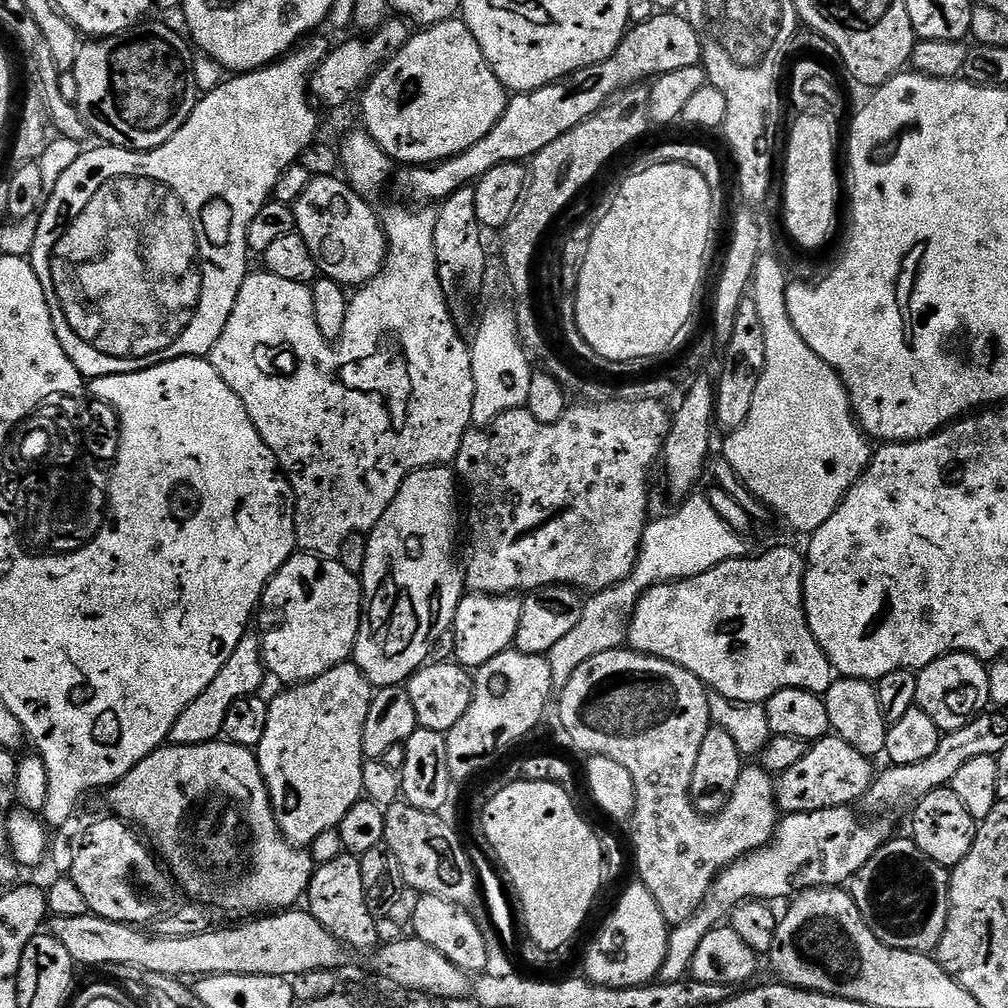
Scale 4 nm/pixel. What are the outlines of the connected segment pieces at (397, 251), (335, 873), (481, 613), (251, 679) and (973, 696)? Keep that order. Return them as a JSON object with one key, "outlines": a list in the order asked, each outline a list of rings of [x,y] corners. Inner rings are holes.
{"outlines":[[[[408,207],[412,208],[392,208],[388,213],[383,213],[382,223],[388,239],[387,258],[384,260],[383,270],[370,283],[355,291],[357,294],[354,294],[351,329],[354,346],[349,348],[348,356],[335,352],[332,349],[335,347],[330,346],[329,341],[322,338],[314,322],[314,298],[311,287],[289,282],[286,278],[278,278],[263,270],[253,271],[242,282],[242,290],[238,290],[234,310],[230,310],[230,322],[226,322],[226,330],[218,334],[218,342],[214,342],[210,353],[214,370],[218,370],[218,374],[222,374],[222,382],[226,382],[226,386],[230,386],[234,394],[238,394],[242,406],[246,406],[246,414],[250,414],[250,422],[254,422],[258,434],[262,434],[262,442],[270,446],[281,469],[291,477],[292,493],[296,495],[296,546],[304,554],[315,554],[325,558],[339,557],[340,547],[355,532],[367,534],[372,531],[373,526],[382,518],[382,514],[386,514],[390,502],[394,502],[402,482],[410,473],[417,472],[419,468],[451,465],[462,446],[462,438],[470,431],[472,407],[476,397],[472,354],[466,340],[464,344],[463,338],[460,337],[461,329],[452,318],[449,301],[444,301],[446,289],[438,278],[434,247],[436,208]]],[[[345,854],[334,858],[334,862],[319,865],[312,873],[312,881],[306,893],[306,908],[330,934],[341,944],[352,948],[375,949],[378,944],[377,917],[370,914],[366,906],[366,890],[362,886],[360,857]]],[[[474,592],[464,595],[451,627],[456,639],[455,663],[475,670],[490,662],[490,658],[498,658],[498,654],[509,651],[516,642],[523,605],[523,599],[516,594],[486,596],[482,592]]],[[[246,634],[238,642],[234,654],[226,658],[226,666],[218,670],[218,678],[178,714],[178,722],[168,735],[168,744],[177,744],[178,746],[198,746],[199,744],[209,744],[211,740],[217,739],[222,733],[222,722],[226,722],[226,710],[230,710],[230,702],[234,702],[243,696],[255,696],[261,691],[260,687],[264,684],[266,669],[264,666],[264,649],[259,635]]],[[[951,652],[939,656],[930,666],[919,669],[916,677],[918,694],[916,707],[921,708],[938,726],[941,733],[962,730],[974,718],[978,718],[990,704],[990,682],[985,661],[969,652]]]]}

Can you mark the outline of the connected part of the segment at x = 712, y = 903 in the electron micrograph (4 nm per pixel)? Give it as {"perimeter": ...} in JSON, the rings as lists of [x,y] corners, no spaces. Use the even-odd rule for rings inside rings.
{"perimeter":[[[851,807],[827,808],[813,812],[790,812],[776,826],[776,833],[767,848],[735,860],[717,876],[702,907],[686,922],[675,925],[668,934],[666,962],[659,979],[663,982],[683,980],[689,975],[694,954],[702,938],[721,923],[739,904],[773,902],[804,892],[808,888],[844,886],[874,858],[876,851],[889,839],[884,824],[863,824]]]}

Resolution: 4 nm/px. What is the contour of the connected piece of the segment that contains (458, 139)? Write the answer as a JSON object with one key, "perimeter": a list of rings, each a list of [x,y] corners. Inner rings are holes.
{"perimeter":[[[463,19],[430,24],[417,32],[417,36],[409,35],[406,46],[364,88],[363,127],[393,161],[404,166],[431,166],[486,138],[502,118],[510,93],[486,62],[478,38]]]}

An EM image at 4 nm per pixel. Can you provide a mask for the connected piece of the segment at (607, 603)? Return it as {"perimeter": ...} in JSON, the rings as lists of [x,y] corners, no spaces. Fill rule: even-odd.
{"perimeter":[[[693,494],[681,504],[684,505],[677,512],[672,512],[661,520],[653,519],[645,527],[644,536],[640,539],[640,553],[632,573],[622,582],[589,595],[584,600],[582,618],[578,618],[578,626],[574,626],[570,634],[565,634],[548,651],[553,689],[562,690],[566,682],[570,682],[574,670],[578,670],[582,662],[605,651],[606,646],[620,646],[627,641],[634,610],[648,589],[659,584],[674,584],[677,580],[689,580],[698,574],[706,574],[706,570],[717,568],[727,560],[741,559],[747,553],[745,537],[734,531],[714,512],[707,495]]]}

